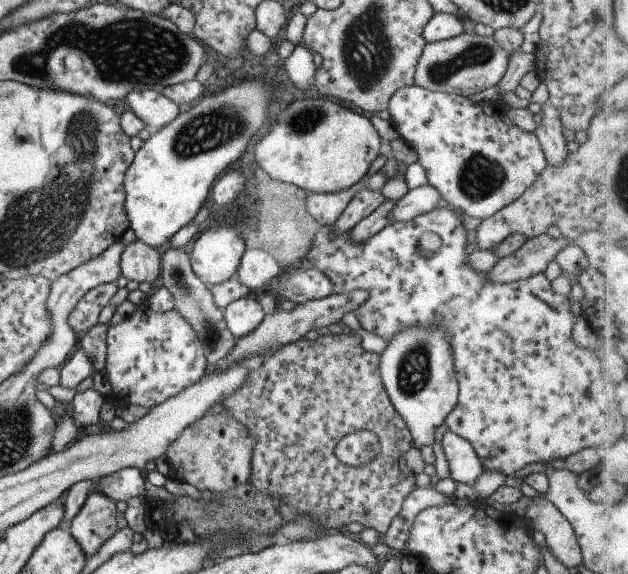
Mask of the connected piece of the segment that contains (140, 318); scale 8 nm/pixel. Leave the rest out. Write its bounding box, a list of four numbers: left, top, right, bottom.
[103,305,207,406]

